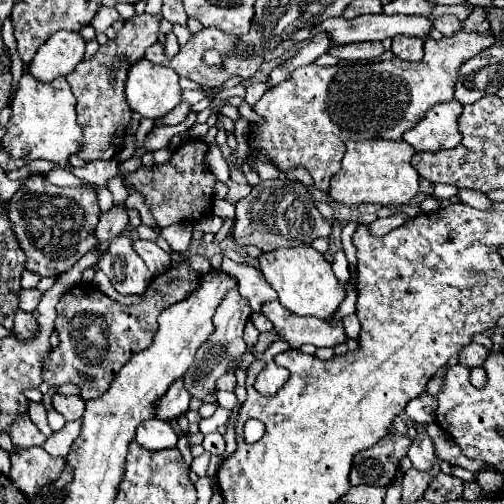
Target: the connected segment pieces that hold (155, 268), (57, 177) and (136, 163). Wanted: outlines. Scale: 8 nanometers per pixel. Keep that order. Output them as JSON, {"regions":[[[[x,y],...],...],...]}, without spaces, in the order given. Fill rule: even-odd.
{"regions":[[[[135,240],[133,248],[145,260],[145,264],[147,264],[147,268],[149,268],[149,272],[153,276],[157,276],[161,272],[167,272],[171,268],[169,254],[163,252],[155,242],[151,242],[151,240]]],[[[51,170],[49,174],[47,174],[47,178],[49,178],[49,182],[53,182],[55,186],[81,186],[81,184],[85,184],[85,180],[81,180],[81,178],[77,178],[71,170]]],[[[135,154],[135,156],[131,156],[129,160],[121,162],[121,166],[119,166],[119,174],[125,176],[125,174],[129,174],[129,172],[135,172],[137,168],[141,168],[141,156],[139,156],[139,154]]]]}

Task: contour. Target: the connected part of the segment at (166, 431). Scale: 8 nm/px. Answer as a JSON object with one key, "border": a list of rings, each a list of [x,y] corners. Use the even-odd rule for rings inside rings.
{"border":[[[153,418],[141,422],[135,435],[135,442],[147,450],[165,450],[177,444],[179,436],[167,421]]]}

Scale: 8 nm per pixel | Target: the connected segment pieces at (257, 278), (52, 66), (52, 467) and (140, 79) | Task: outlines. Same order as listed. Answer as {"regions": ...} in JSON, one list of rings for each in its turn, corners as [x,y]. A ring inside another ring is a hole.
{"regions":[[[[223,258],[221,270],[231,272],[237,278],[239,290],[249,300],[253,312],[261,312],[261,302],[277,298],[277,292],[269,286],[261,271],[251,264],[239,264],[231,258]]],[[[55,32],[39,48],[33,62],[27,66],[37,80],[51,82],[57,76],[67,76],[83,60],[85,40],[79,32]]],[[[13,446],[11,454],[11,480],[25,496],[35,496],[37,488],[51,484],[59,478],[65,460],[49,456],[41,446],[17,448]]],[[[139,60],[129,70],[125,96],[133,112],[159,120],[181,102],[179,76],[171,68]]]]}

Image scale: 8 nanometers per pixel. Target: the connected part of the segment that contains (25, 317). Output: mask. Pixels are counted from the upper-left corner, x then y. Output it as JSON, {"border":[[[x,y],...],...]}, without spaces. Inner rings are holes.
{"border":[[[17,310],[15,328],[13,328],[13,332],[17,332],[17,336],[15,336],[17,340],[31,340],[37,334],[37,328],[39,328],[39,324],[31,314]]]}

